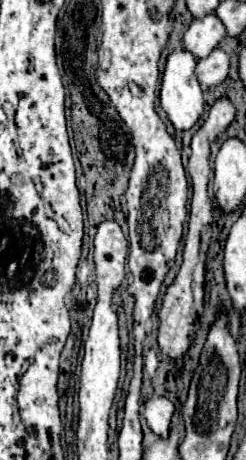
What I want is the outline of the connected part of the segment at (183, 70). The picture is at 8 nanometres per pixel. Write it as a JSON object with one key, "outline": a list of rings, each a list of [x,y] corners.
{"outline":[[[178,49],[178,51],[168,55],[166,69],[162,73],[160,105],[166,111],[166,115],[172,121],[176,131],[192,129],[198,123],[198,119],[202,117],[202,113],[204,113],[204,97],[202,97],[202,89],[200,89],[200,85],[196,81],[196,75],[194,75],[194,67],[196,67],[194,55],[190,55],[184,49]]]}

